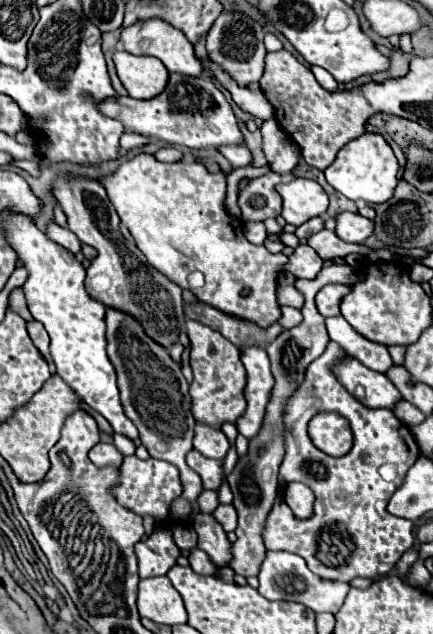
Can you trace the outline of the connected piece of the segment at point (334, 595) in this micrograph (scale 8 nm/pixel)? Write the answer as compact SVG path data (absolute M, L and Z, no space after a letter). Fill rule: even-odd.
M266 552L266 558L260 566L258 580L260 580L258 592L268 600L292 600L308 606L314 612L330 612L330 614L338 612L338 608L344 604L346 594L350 590L348 584L318 578L308 570L306 562L300 556L290 552Z

